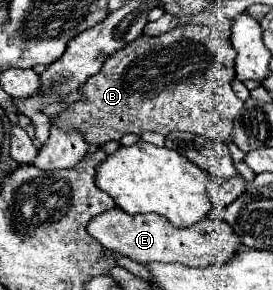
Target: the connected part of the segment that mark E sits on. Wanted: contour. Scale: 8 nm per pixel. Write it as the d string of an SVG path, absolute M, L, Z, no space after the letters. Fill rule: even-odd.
M115 207L113 211L105 211L99 217L93 217L87 225L87 231L105 249L117 251L139 263L159 261L159 263L181 263L187 267L203 267L219 261L229 261L235 255L235 251L241 247L239 237L223 221L207 219L193 227L177 229L157 213L129 215L119 207Z

